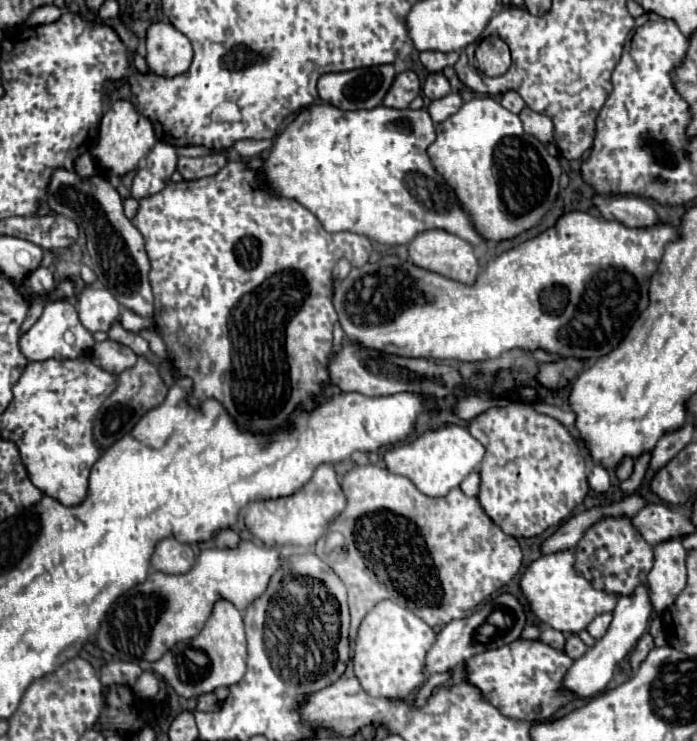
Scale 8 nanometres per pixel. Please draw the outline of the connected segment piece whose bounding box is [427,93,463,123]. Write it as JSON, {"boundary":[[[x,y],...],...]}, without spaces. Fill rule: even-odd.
{"boundary":[[[449,93],[449,95],[443,97],[443,99],[435,99],[435,101],[427,107],[427,111],[429,111],[429,115],[431,115],[431,119],[433,119],[435,123],[441,123],[441,121],[447,119],[449,115],[453,115],[461,105],[463,105],[463,99],[461,99],[461,103],[459,103],[459,93]]]}

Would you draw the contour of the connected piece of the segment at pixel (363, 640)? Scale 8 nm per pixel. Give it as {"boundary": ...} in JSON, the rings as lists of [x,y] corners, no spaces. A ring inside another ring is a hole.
{"boundary":[[[381,601],[367,613],[359,627],[353,655],[355,677],[373,697],[407,699],[427,681],[425,655],[433,643],[435,633],[423,619],[393,601]]]}

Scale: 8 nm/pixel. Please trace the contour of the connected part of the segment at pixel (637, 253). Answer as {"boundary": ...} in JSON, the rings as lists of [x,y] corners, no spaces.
{"boundary":[[[569,211],[565,215],[559,217],[559,221],[549,227],[547,231],[543,231],[541,235],[523,241],[521,245],[501,253],[499,257],[491,259],[485,267],[483,273],[479,273],[477,281],[473,285],[463,285],[459,281],[447,279],[439,273],[421,269],[417,265],[413,265],[411,261],[403,261],[395,255],[383,255],[379,261],[375,263],[365,263],[363,267],[353,267],[351,273],[343,279],[343,281],[335,281],[335,289],[333,289],[333,305],[335,311],[339,315],[341,327],[347,335],[349,341],[359,341],[365,347],[373,347],[377,351],[383,353],[395,353],[401,357],[423,357],[423,359],[453,359],[453,361],[487,361],[487,359],[495,359],[501,353],[515,349],[515,347],[523,347],[523,349],[545,349],[549,353],[557,353],[559,357],[581,357],[581,359],[597,359],[601,355],[607,355],[609,351],[613,351],[617,347],[617,343],[609,343],[609,341],[621,341],[627,331],[631,329],[631,325],[635,323],[635,319],[639,317],[639,313],[647,307],[649,303],[649,279],[655,273],[659,259],[663,257],[663,249],[665,243],[679,239],[679,231],[669,225],[669,223],[659,223],[659,225],[651,225],[651,227],[627,227],[623,223],[615,223],[615,221],[605,221],[599,217],[593,217],[591,213],[585,211]]]}

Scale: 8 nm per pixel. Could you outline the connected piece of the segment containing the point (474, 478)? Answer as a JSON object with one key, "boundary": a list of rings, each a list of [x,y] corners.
{"boundary":[[[473,471],[473,473],[461,483],[461,489],[463,489],[465,495],[477,497],[477,495],[479,495],[479,471]]]}

